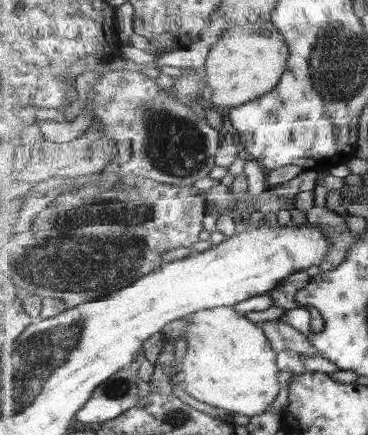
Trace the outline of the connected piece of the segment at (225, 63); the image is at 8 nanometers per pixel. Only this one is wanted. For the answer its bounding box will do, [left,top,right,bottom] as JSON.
[204,22,290,109]

